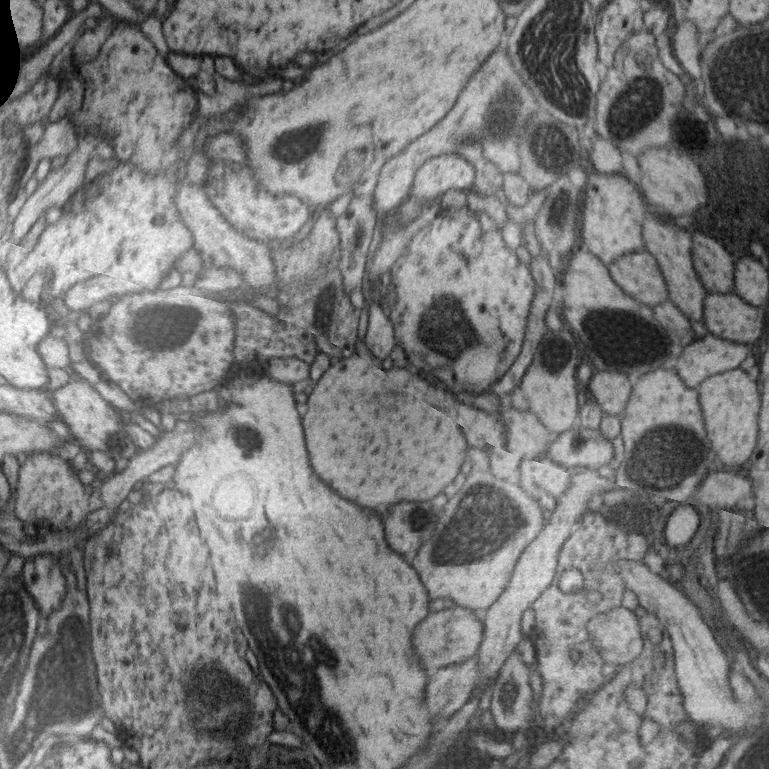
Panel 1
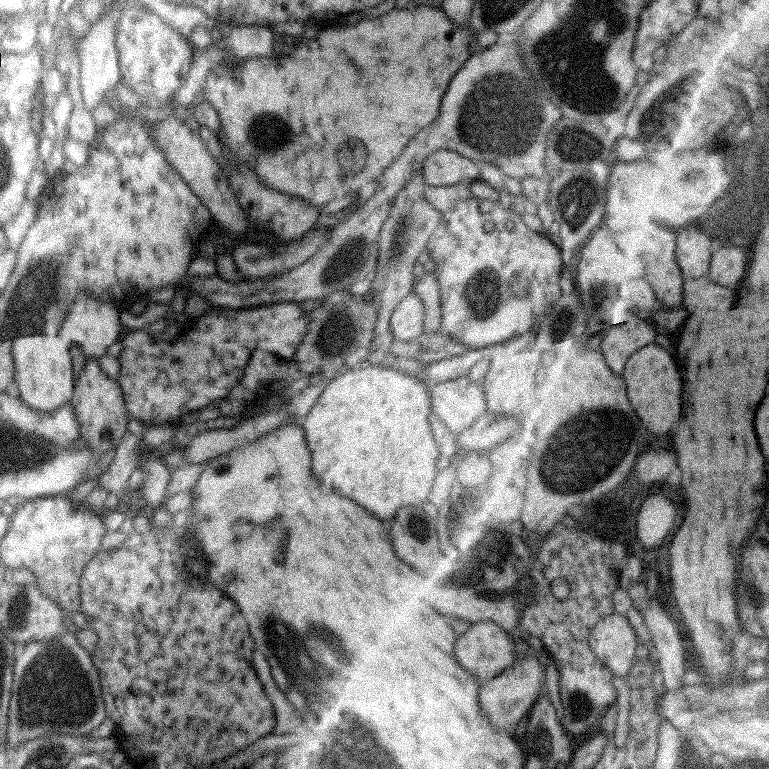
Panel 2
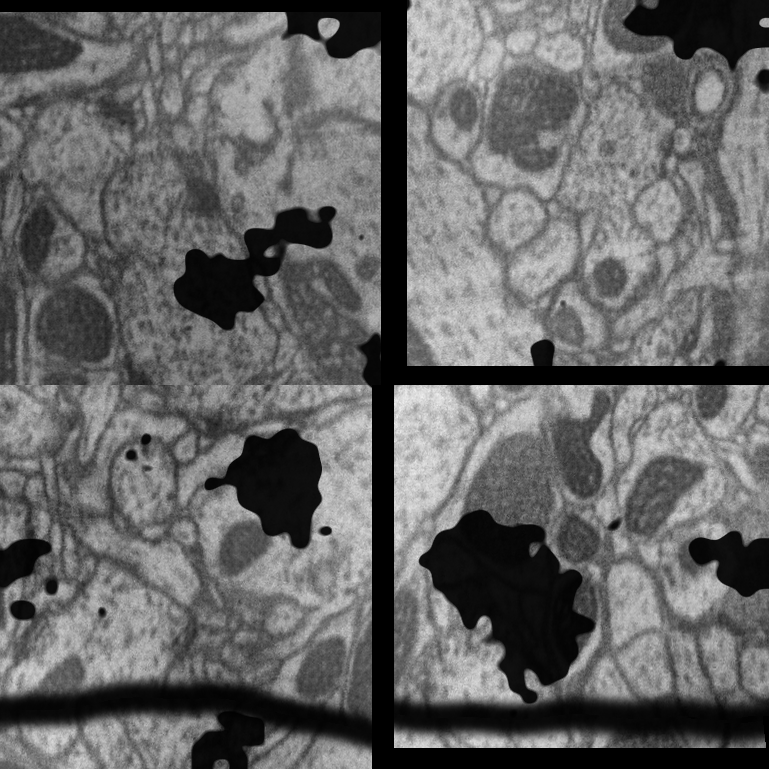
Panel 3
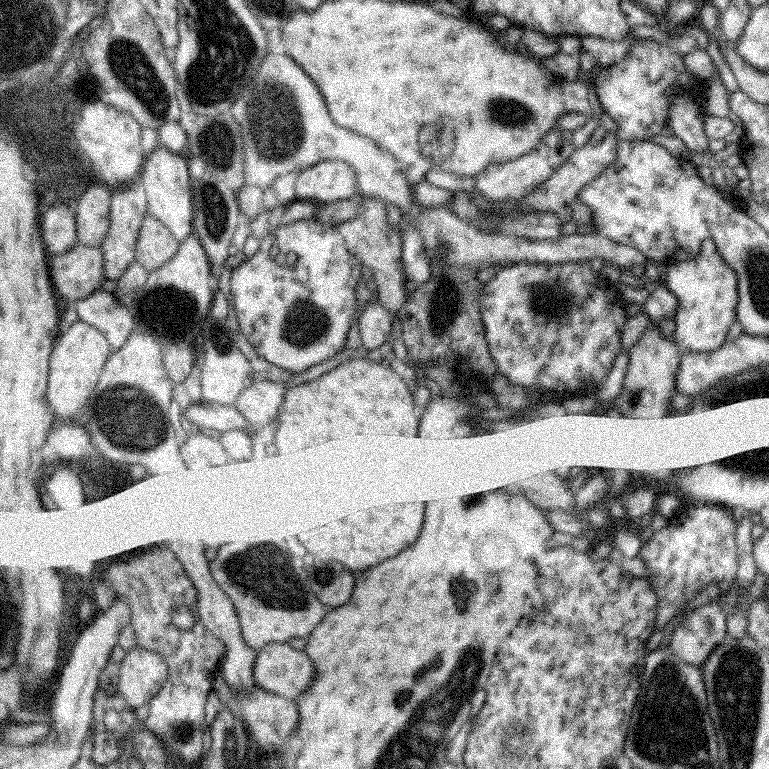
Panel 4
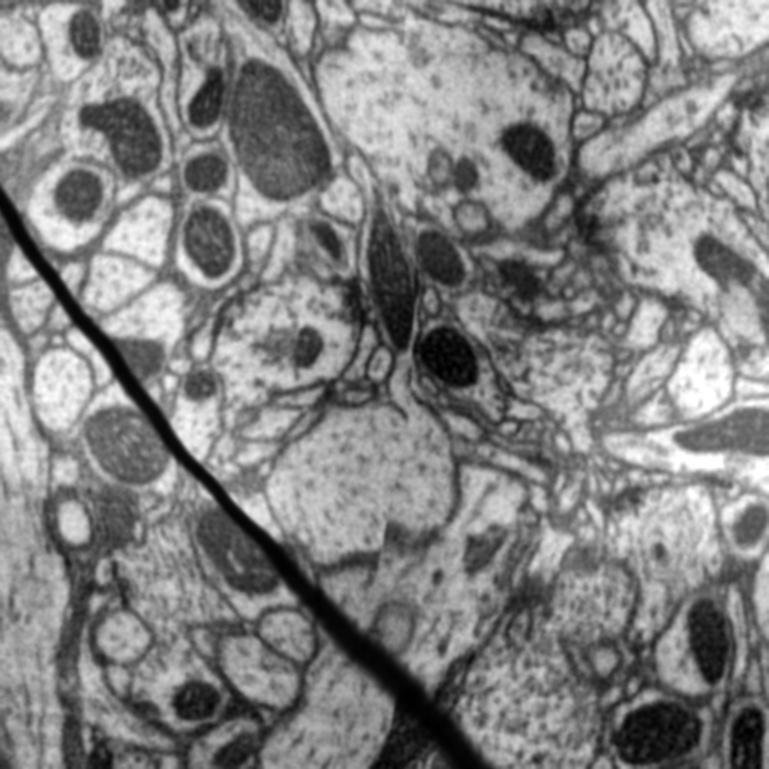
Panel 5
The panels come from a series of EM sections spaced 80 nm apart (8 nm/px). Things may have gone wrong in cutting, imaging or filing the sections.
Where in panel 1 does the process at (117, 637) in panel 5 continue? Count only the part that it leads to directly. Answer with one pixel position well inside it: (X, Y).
(613, 632)

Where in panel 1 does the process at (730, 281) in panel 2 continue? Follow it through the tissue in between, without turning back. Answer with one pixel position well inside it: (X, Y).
(750, 284)

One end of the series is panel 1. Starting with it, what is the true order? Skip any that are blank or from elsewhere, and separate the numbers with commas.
1, 4, 2, 3, 5

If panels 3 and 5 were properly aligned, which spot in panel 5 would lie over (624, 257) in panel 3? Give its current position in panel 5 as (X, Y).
(181, 683)

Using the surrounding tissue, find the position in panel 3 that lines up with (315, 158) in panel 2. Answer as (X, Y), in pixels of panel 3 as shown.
(294, 558)

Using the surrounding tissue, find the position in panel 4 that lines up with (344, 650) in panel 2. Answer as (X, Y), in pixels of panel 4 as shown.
(408, 683)

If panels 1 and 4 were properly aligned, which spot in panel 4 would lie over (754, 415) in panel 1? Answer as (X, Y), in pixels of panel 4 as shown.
(58, 370)

